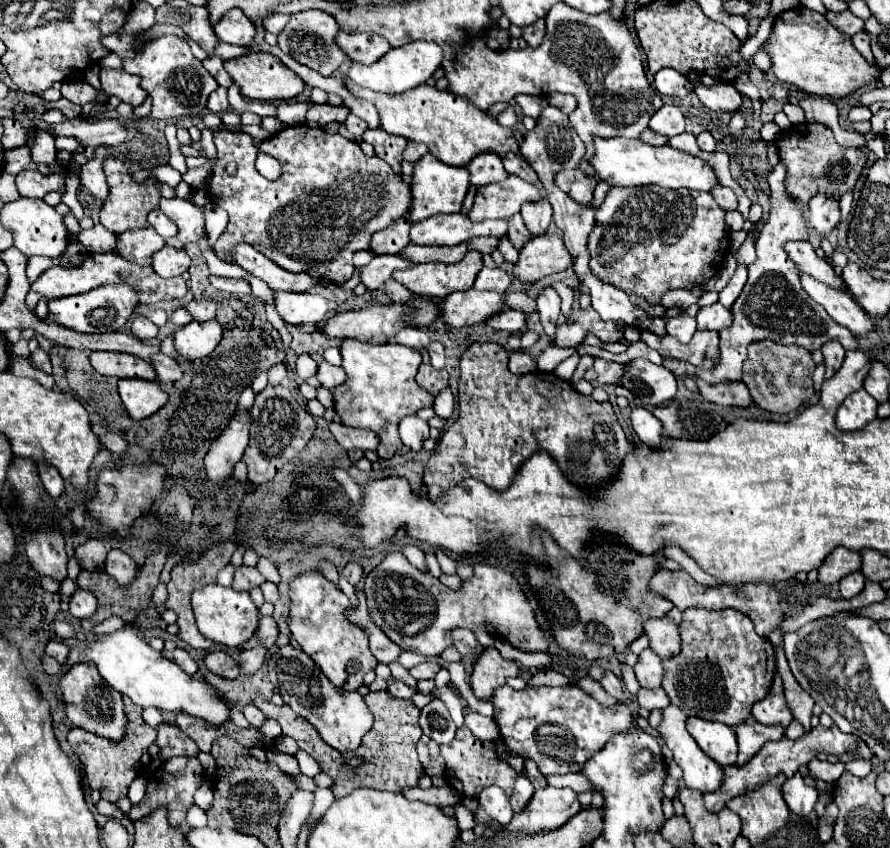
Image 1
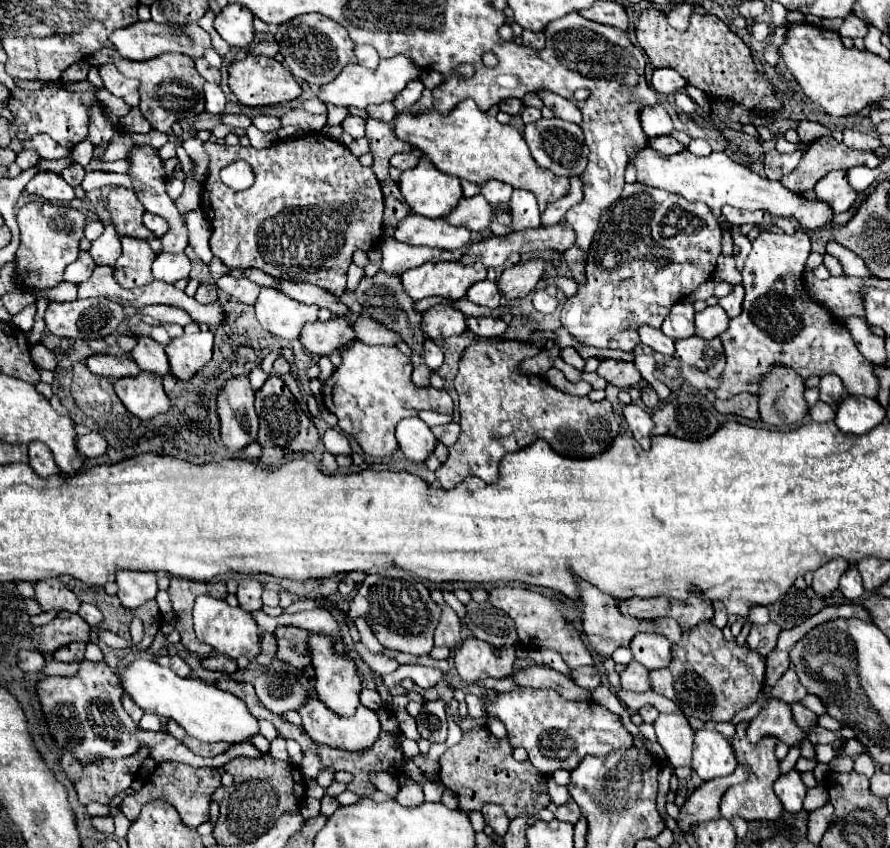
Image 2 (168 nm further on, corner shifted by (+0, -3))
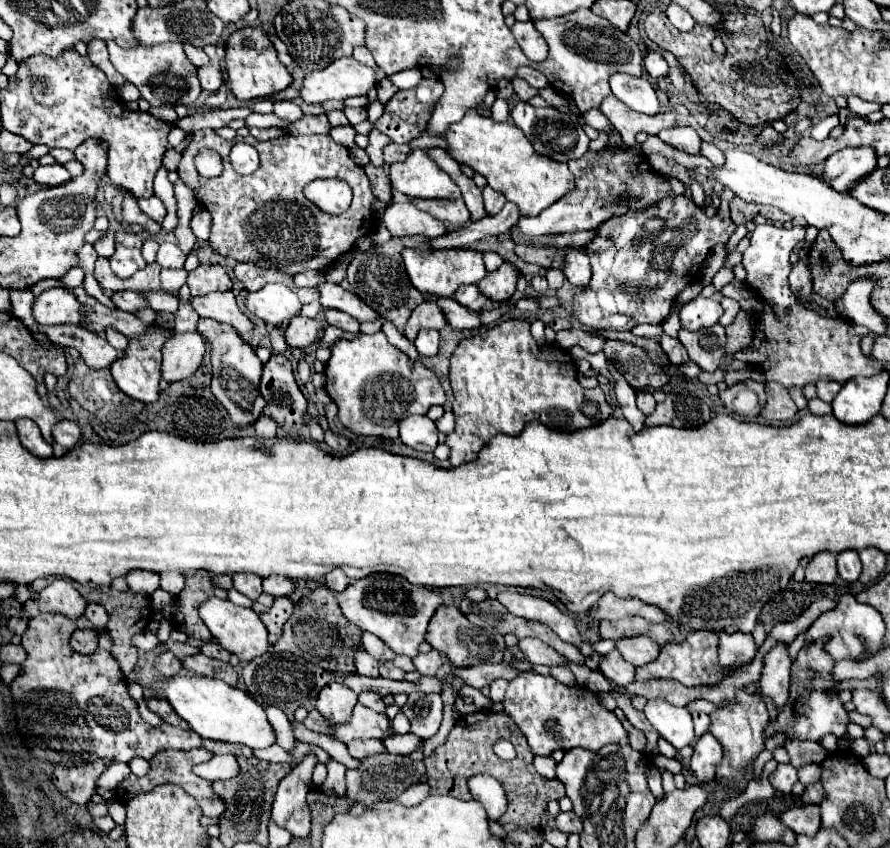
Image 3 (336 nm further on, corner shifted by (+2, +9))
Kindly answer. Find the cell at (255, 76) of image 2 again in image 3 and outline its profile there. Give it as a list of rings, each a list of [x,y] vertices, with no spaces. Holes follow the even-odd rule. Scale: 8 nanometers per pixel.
[[[242,28],[234,32],[226,42],[226,76],[228,88],[238,100],[252,100],[270,96],[292,84],[292,76],[286,66],[278,60],[278,54],[260,28]]]

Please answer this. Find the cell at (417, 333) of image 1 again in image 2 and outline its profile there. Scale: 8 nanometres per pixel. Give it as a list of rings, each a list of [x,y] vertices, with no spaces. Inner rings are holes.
[[[358,316],[358,320],[352,324],[354,328],[354,340],[364,344],[388,344],[394,346],[400,340],[400,334],[394,334],[392,330],[386,330],[386,326],[374,322],[372,318]]]

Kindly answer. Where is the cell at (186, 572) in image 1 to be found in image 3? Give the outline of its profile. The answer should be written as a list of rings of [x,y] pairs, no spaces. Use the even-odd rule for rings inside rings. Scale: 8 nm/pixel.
[[[194,572],[186,576],[186,586],[176,598],[176,608],[178,612],[174,614],[174,628],[182,630],[188,634],[192,640],[202,640],[208,642],[212,640],[210,630],[198,616],[198,606],[210,596],[226,598],[226,590],[216,586],[212,576],[208,572]]]

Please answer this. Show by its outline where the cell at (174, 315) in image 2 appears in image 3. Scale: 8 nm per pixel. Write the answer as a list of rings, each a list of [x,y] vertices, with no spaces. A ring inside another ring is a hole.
[[[124,290],[124,292],[112,294],[112,302],[124,312],[138,312],[138,310],[144,310],[150,306],[148,298],[142,292],[134,292],[134,290]]]

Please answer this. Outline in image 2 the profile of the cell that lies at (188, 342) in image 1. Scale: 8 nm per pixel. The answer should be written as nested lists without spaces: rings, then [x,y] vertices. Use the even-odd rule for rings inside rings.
[[[200,330],[194,334],[184,334],[166,346],[170,374],[178,380],[190,380],[204,364],[212,358],[214,334],[210,330]]]

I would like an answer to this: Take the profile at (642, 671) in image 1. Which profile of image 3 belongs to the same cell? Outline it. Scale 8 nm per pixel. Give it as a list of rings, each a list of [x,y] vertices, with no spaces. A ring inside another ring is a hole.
[[[612,650],[604,656],[598,670],[616,686],[634,682],[634,674],[636,674],[636,668],[630,662],[624,662],[624,658],[620,658],[620,654],[616,650]]]

